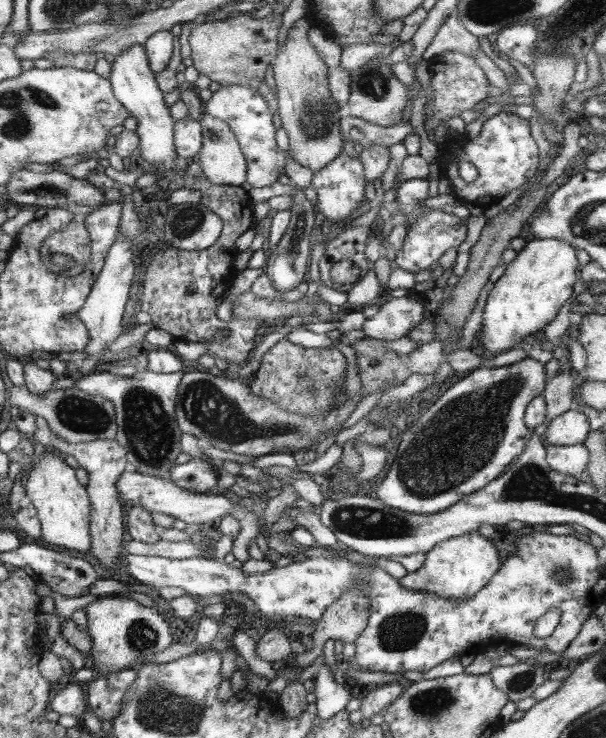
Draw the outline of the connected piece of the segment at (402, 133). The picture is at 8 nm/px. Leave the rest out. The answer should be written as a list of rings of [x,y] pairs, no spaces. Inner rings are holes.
[[[345,113],[340,119],[340,130],[345,141],[353,141],[362,146],[386,145],[392,146],[404,142],[404,138],[412,132],[408,120],[402,120],[394,126],[383,127],[370,124],[364,119],[356,118]]]

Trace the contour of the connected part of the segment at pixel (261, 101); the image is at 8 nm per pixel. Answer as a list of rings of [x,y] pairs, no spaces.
[[[222,85],[203,103],[204,114],[224,120],[235,134],[247,160],[247,182],[260,188],[276,182],[290,164],[289,154],[276,142],[277,122],[272,121],[268,101],[252,87],[242,85]]]

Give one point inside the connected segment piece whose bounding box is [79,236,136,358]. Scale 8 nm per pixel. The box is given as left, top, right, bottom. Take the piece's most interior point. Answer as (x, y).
(102, 313)

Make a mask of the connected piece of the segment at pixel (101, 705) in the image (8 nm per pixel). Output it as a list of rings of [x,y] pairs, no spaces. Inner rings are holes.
[[[136,668],[96,676],[96,680],[90,682],[86,690],[85,700],[88,709],[101,721],[106,719],[113,722],[117,713],[124,708],[124,697],[136,678],[138,678]]]

